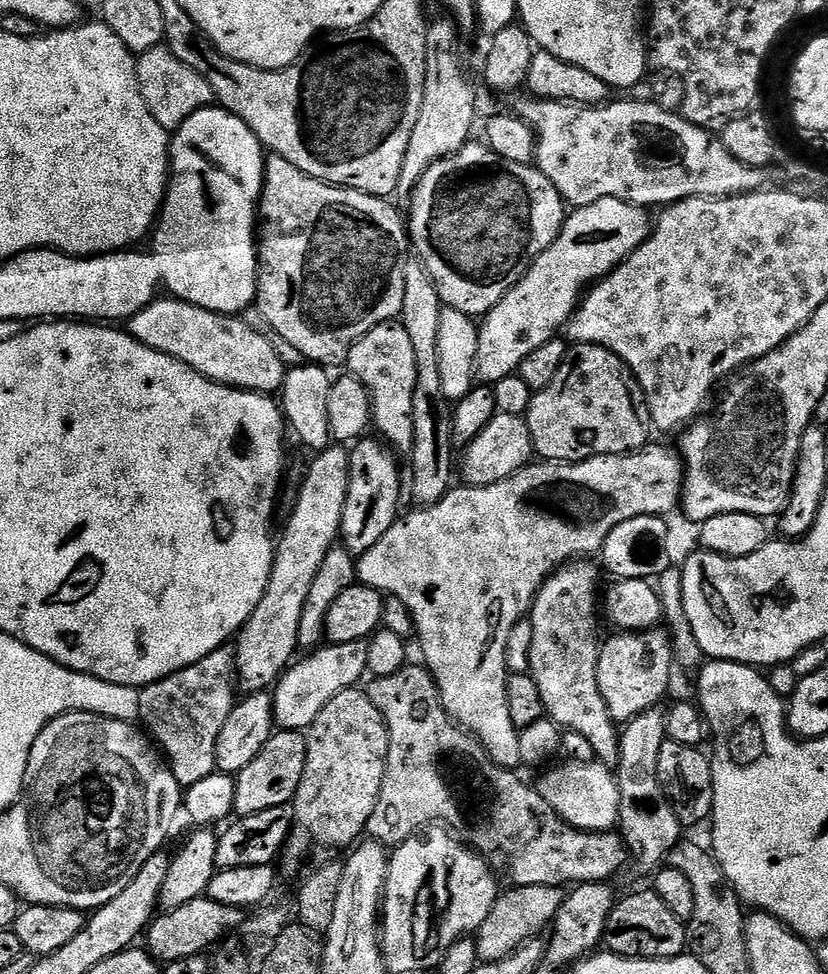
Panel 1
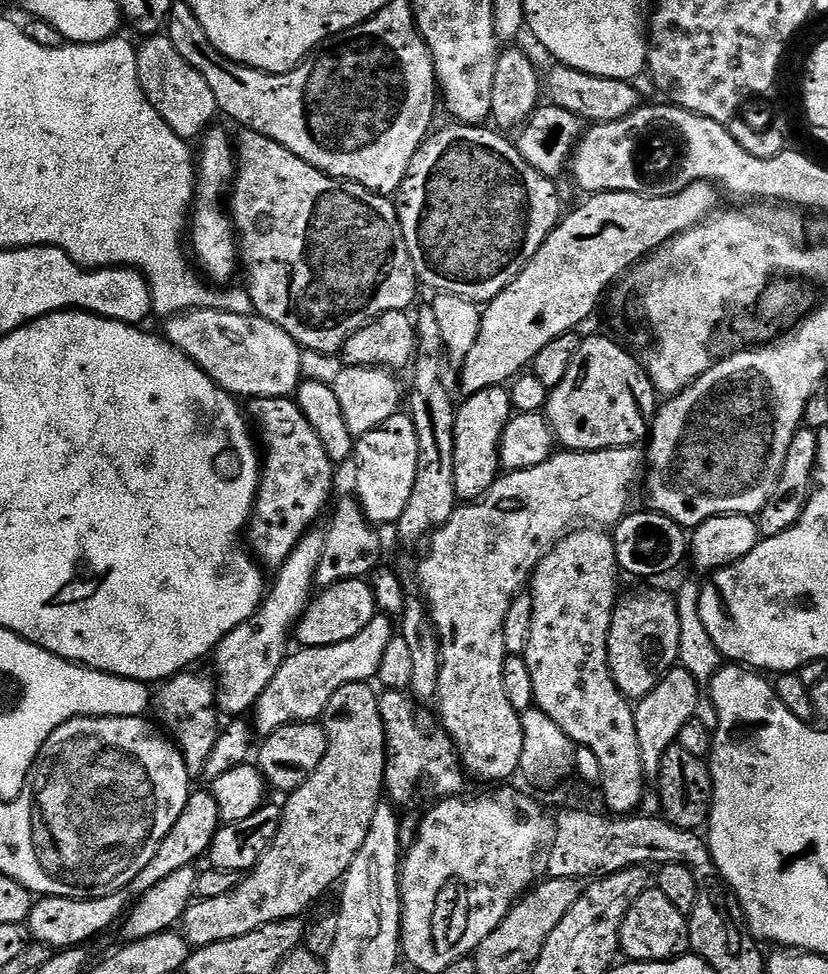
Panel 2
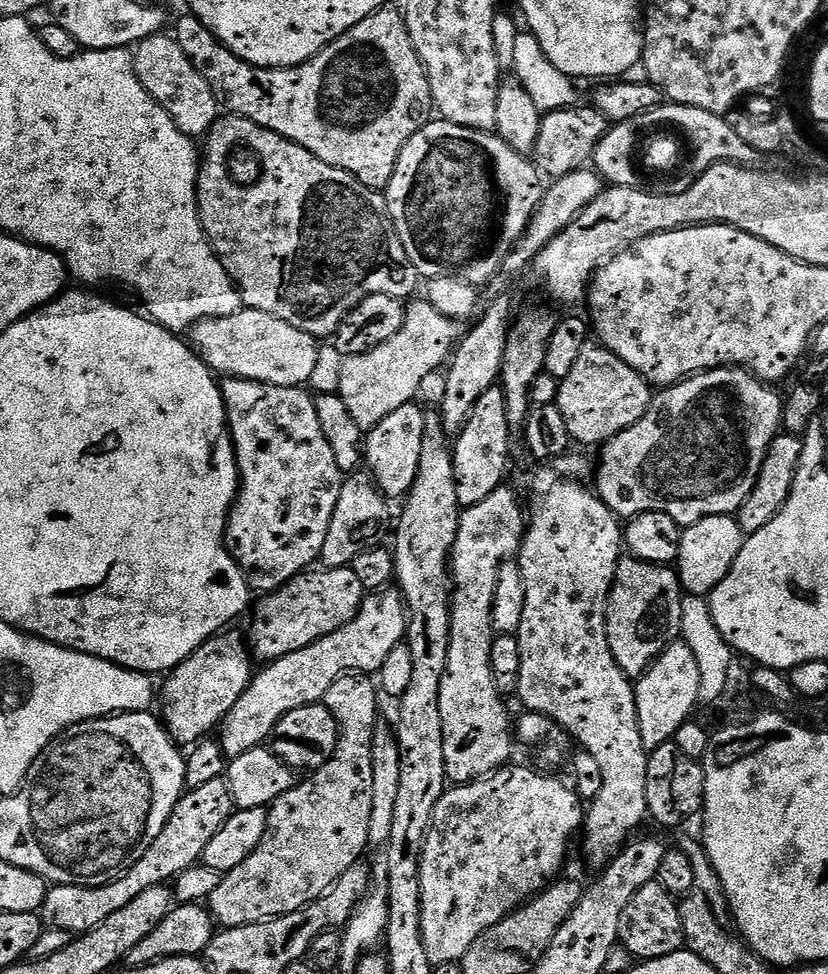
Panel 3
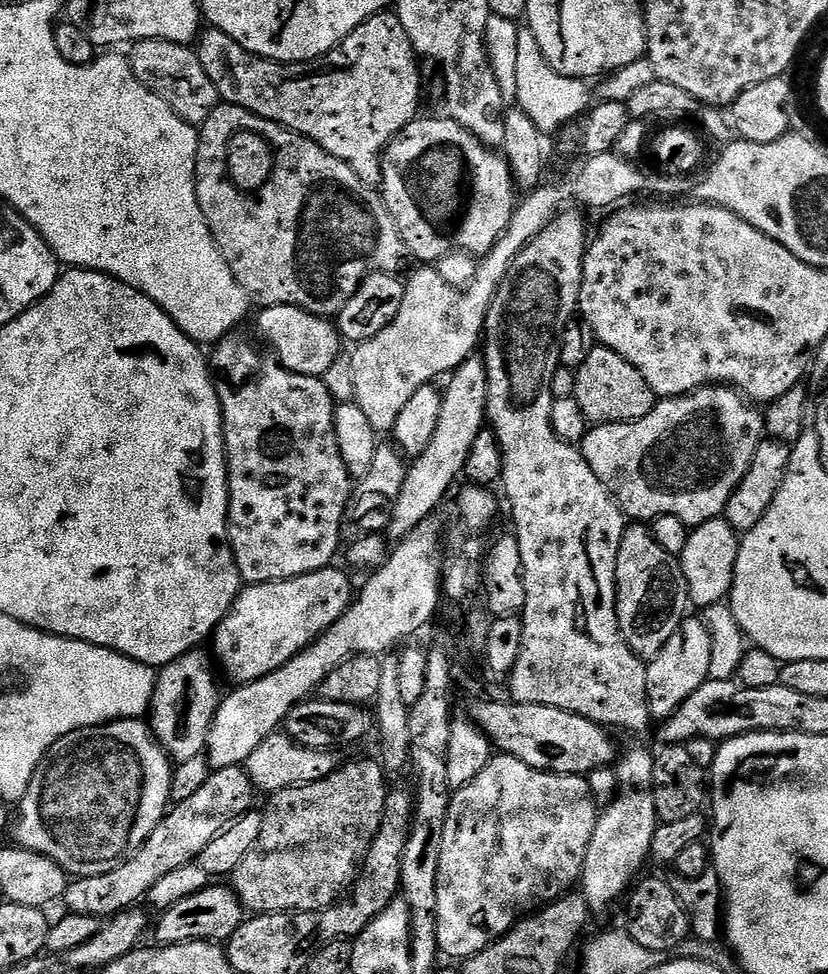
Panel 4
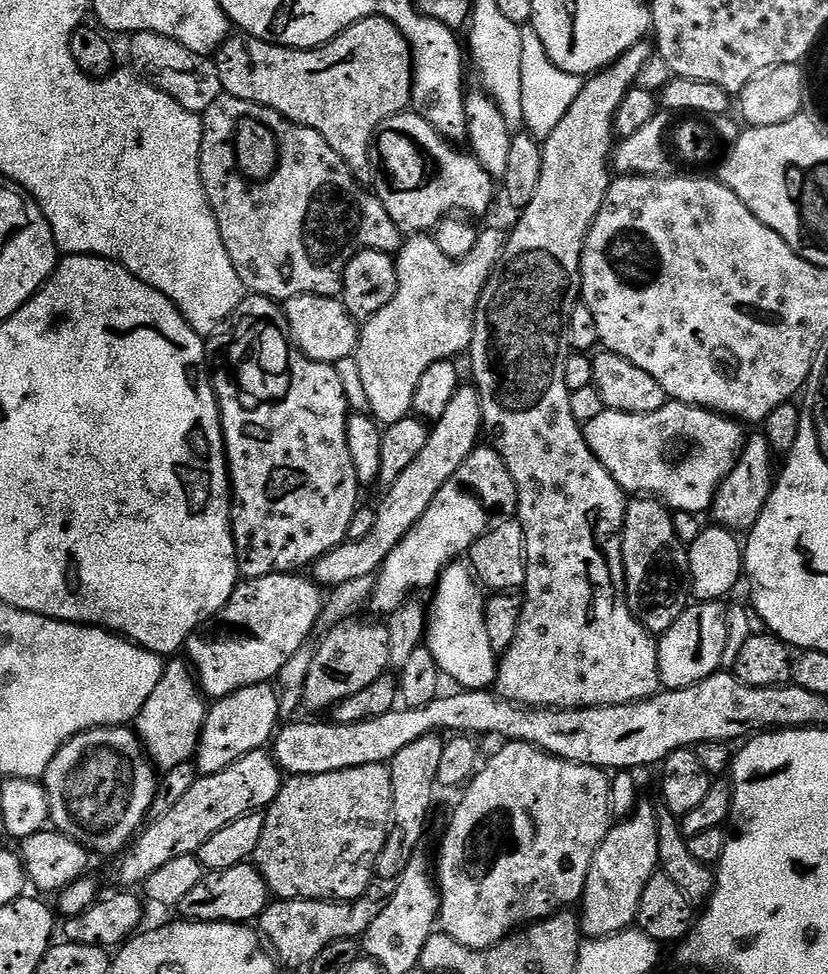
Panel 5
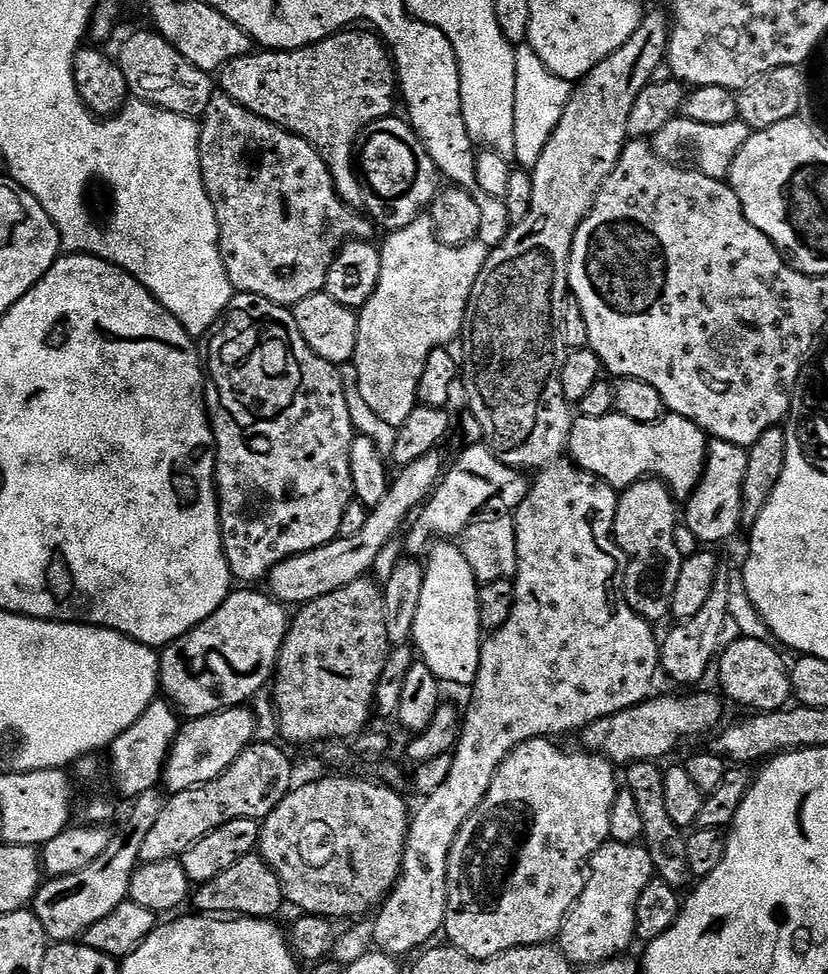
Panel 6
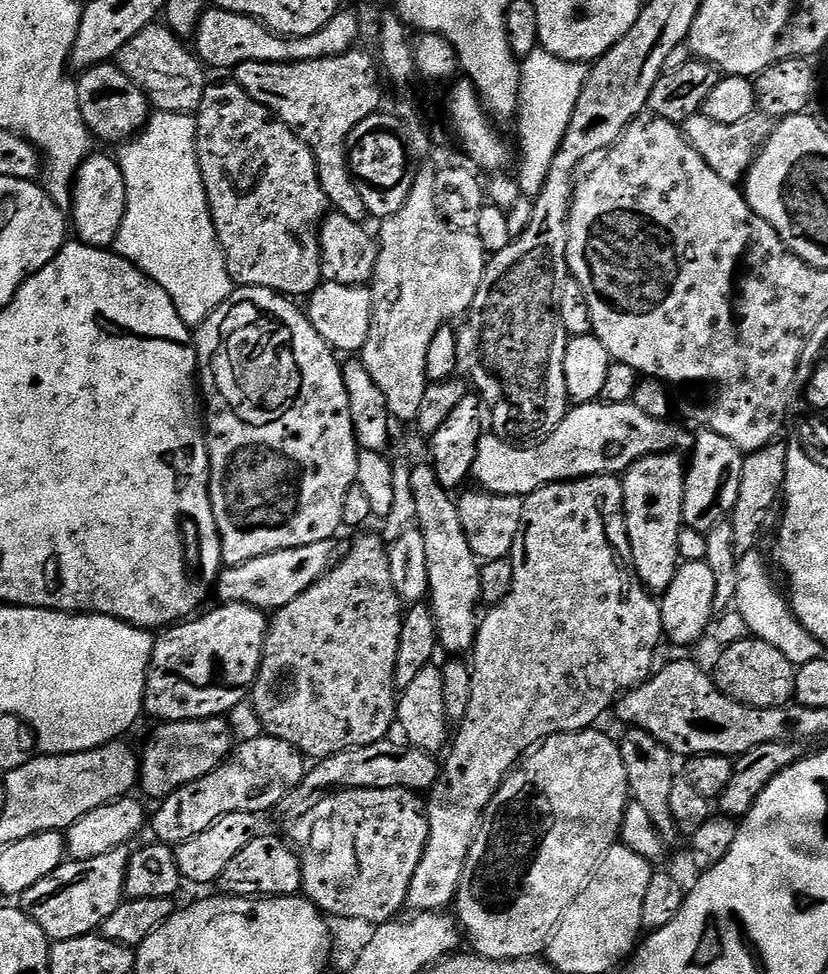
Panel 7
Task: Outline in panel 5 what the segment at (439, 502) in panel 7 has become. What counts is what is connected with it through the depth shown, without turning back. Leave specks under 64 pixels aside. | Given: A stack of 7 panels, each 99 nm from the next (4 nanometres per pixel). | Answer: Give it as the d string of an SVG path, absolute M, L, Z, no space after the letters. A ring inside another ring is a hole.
M449 563L436 582L432 608L430 604L426 612L426 647L437 668L456 686L469 692L491 689L496 683L498 671L497 653L490 646L490 638L486 638L486 600L480 597L480 592L481 585L467 563Z

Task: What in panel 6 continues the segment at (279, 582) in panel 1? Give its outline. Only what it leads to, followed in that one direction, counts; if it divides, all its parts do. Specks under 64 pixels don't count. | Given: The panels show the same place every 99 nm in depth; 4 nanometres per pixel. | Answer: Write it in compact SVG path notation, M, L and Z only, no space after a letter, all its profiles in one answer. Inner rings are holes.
M157 698L123 734L110 745L112 776L120 792L129 798L141 796L146 790L157 787L164 779L164 769L172 743L182 727L181 717L167 699Z

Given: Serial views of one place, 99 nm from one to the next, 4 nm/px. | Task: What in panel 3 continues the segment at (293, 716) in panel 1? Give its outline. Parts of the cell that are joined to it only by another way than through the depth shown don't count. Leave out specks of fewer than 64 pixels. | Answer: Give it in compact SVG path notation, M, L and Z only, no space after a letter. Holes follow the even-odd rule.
M381 590L365 595L360 613L351 620L342 630L306 646L302 650L294 650L282 658L271 661L267 666L255 673L248 688L234 702L234 710L230 710L228 717L218 729L218 739L225 757L241 756L246 750L261 747L271 737L274 726L278 726L280 719L290 710L298 710L302 706L319 704L324 699L326 690L334 686L334 682L345 674L376 674L379 673L382 662L390 655L390 650L398 646L405 639L408 631L408 609L404 597L396 590Z

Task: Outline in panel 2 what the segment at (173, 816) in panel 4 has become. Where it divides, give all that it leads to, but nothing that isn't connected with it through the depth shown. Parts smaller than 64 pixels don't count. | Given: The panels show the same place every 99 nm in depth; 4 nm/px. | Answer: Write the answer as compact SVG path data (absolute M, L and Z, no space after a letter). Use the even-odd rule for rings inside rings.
M193 791L186 806L182 806L182 814L178 814L178 822L174 822L170 830L164 833L162 842L152 850L149 864L143 868L142 874L138 874L138 878L134 878L134 882L128 884L126 890L111 892L109 896L102 898L41 896L33 903L26 921L29 937L35 943L45 944L53 950L87 945L87 940L94 939L99 932L110 927L120 915L121 919L129 911L134 898L139 898L146 894L146 890L158 886L158 882L162 882L162 878L167 878L169 874L174 874L174 870L193 867L197 863L195 860L207 853L221 826L218 802L214 802L211 791Z

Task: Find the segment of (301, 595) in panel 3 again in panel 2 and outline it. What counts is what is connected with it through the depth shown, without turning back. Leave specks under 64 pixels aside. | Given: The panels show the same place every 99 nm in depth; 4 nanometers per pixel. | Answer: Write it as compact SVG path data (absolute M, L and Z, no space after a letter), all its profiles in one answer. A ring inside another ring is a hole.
M367 579L343 580L329 588L319 589L309 599L299 620L294 625L294 636L306 648L318 646L334 646L338 642L346 642L354 638L354 634L362 634L378 615L378 609L374 602L371 583Z

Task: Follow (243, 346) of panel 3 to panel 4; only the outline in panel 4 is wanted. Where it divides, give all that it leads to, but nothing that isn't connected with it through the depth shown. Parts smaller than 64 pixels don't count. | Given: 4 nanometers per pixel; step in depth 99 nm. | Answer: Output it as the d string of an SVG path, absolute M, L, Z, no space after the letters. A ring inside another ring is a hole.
M292 306L264 308L261 313L256 324L260 327L261 334L272 343L281 368L303 376L327 377L327 372L335 366L336 359L340 356L340 344L342 345L337 325L331 319Z

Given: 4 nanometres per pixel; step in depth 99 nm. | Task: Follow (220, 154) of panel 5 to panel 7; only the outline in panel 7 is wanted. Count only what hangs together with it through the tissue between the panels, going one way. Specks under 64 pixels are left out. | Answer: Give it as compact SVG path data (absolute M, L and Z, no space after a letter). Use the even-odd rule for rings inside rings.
M235 82L229 84L216 84L205 87L204 97L196 116L196 153L198 166L202 174L202 182L208 199L208 209L216 227L216 237L220 240L220 249L224 251L224 261L233 285L250 288L269 288L289 298L307 298L313 290L320 287L322 277L320 274L320 226L330 211L328 196L320 185L320 172L316 169L318 157L307 144L303 144L294 133L283 124L281 120L273 117L266 105L260 103L257 97L250 95L247 90Z

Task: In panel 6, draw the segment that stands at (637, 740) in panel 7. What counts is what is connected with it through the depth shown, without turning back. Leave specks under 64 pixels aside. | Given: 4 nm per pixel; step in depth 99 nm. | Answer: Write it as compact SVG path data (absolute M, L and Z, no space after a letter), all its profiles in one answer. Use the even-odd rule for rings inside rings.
M638 760L635 764L627 765L626 786L638 802L638 811L642 814L642 826L644 827L643 843L651 856L655 873L668 885L682 888L682 885L688 880L691 881L692 878L686 851L688 839L687 835L677 828L674 822L670 822L670 813L666 810L665 769L660 767L659 763L650 760Z

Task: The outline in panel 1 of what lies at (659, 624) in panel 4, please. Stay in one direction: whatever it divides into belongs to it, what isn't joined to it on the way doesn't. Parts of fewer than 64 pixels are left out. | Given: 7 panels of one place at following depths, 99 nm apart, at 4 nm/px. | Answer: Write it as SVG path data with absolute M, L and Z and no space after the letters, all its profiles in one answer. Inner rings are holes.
M664 630L647 632L615 633L603 641L598 658L598 690L606 698L606 708L613 720L627 722L638 718L643 712L653 711L656 704L668 692L668 683L672 680L674 657L672 655L672 637Z

